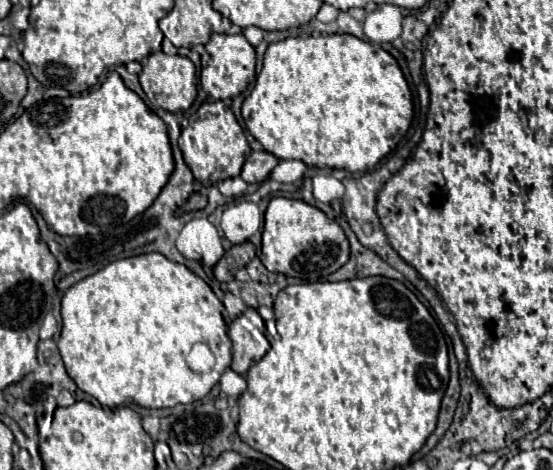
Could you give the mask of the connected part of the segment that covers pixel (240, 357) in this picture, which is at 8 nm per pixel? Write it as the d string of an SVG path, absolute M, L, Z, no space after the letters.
M249 307L230 326L228 336L232 340L232 370L246 374L270 348L265 336L265 322L256 309Z

